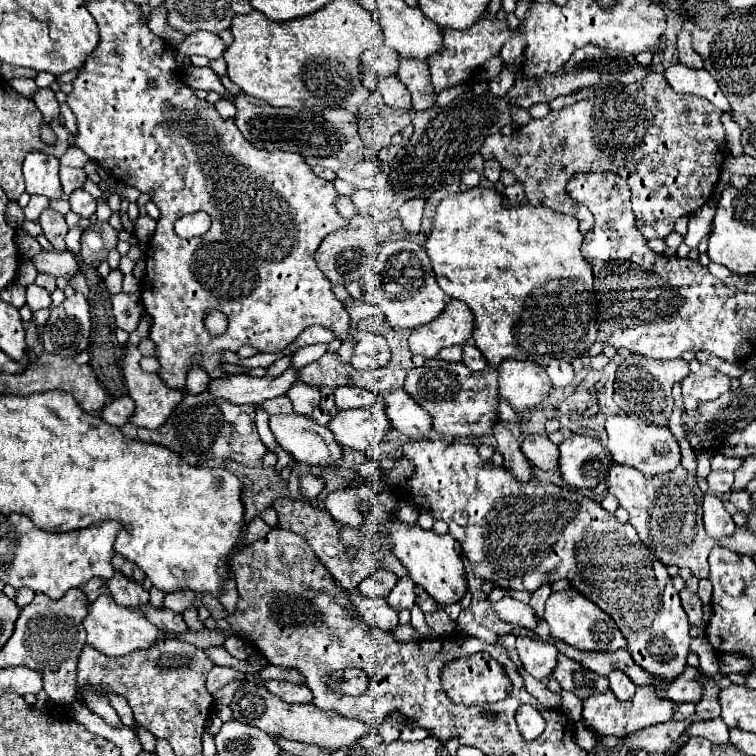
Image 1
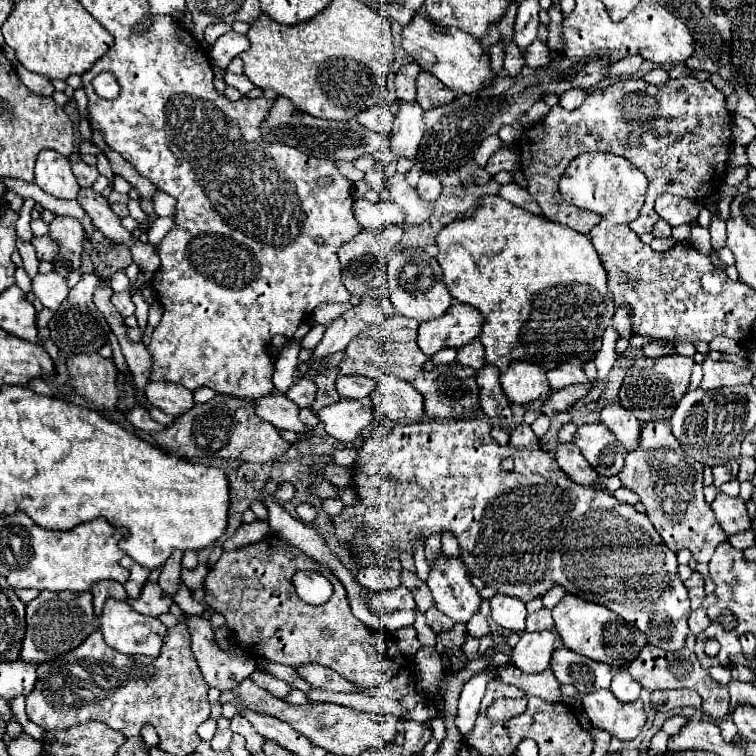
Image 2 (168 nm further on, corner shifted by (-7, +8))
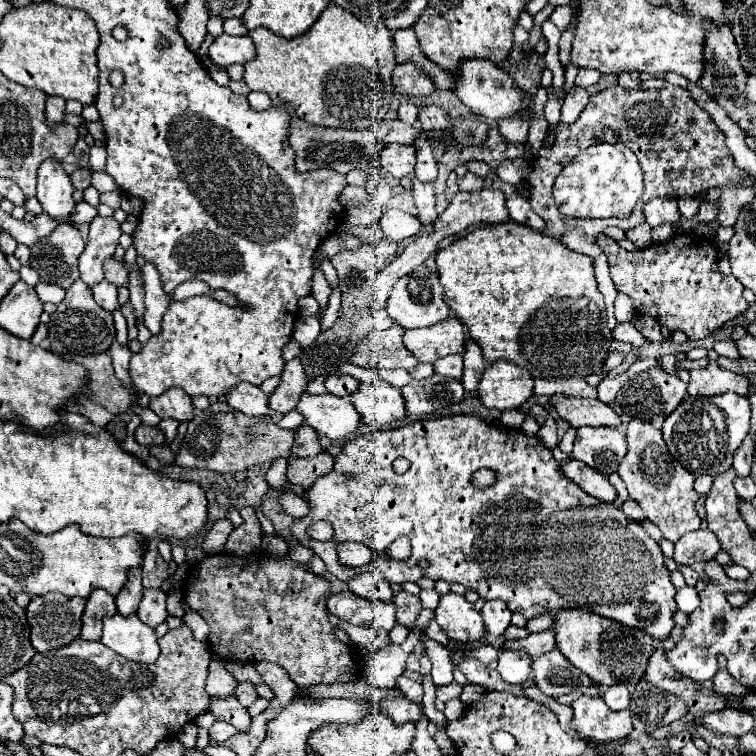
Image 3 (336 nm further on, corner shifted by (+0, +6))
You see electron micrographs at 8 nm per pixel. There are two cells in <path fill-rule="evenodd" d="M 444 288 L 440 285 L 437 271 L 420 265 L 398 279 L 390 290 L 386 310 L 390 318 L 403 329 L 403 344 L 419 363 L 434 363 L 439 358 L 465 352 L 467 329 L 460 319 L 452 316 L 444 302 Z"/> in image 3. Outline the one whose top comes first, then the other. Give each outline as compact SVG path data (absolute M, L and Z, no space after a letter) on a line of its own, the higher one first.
M420 265L406 276L402 276L392 286L386 310L390 318L402 329L424 328L443 322L452 316L451 309L444 302L443 296L444 288L440 285L437 271L433 272L428 266Z
M455 316L432 326L403 329L403 344L419 363L434 363L439 358L465 352L467 329Z

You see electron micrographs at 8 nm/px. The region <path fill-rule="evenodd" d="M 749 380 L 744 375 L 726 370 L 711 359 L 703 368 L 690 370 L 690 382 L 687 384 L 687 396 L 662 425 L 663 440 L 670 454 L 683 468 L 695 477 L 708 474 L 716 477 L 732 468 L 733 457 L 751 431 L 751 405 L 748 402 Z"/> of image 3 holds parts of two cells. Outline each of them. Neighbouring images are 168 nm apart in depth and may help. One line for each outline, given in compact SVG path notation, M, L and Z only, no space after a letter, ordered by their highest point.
M711 359L706 367L690 370L687 395L707 397L732 392L748 397L748 387L749 380L746 376L726 370Z
M732 392L707 397L687 395L679 407L676 407L671 416L668 416L668 419L664 421L661 432L668 451L683 468L688 469L688 472L691 472L695 477L701 476L701 474L716 477L732 468L736 450L747 438L748 432L751 431L750 419L751 405L747 397Z

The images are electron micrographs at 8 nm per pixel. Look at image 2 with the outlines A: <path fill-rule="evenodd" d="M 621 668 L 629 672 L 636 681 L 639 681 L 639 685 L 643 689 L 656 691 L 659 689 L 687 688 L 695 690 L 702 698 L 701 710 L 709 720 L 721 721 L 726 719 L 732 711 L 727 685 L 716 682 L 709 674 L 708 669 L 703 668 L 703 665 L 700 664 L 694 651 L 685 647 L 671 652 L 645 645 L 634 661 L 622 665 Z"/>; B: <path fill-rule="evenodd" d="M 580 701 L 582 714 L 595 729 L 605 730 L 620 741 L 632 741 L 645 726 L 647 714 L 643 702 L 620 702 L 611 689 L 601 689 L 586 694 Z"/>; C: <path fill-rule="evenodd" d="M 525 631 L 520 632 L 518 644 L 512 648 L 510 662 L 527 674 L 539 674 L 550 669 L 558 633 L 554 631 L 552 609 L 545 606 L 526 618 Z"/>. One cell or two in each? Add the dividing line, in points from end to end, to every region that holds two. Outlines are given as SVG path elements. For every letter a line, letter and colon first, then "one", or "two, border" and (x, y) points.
A: one
B: one
C: two, border (525, 631), (537, 632), (544, 629), (553, 631)

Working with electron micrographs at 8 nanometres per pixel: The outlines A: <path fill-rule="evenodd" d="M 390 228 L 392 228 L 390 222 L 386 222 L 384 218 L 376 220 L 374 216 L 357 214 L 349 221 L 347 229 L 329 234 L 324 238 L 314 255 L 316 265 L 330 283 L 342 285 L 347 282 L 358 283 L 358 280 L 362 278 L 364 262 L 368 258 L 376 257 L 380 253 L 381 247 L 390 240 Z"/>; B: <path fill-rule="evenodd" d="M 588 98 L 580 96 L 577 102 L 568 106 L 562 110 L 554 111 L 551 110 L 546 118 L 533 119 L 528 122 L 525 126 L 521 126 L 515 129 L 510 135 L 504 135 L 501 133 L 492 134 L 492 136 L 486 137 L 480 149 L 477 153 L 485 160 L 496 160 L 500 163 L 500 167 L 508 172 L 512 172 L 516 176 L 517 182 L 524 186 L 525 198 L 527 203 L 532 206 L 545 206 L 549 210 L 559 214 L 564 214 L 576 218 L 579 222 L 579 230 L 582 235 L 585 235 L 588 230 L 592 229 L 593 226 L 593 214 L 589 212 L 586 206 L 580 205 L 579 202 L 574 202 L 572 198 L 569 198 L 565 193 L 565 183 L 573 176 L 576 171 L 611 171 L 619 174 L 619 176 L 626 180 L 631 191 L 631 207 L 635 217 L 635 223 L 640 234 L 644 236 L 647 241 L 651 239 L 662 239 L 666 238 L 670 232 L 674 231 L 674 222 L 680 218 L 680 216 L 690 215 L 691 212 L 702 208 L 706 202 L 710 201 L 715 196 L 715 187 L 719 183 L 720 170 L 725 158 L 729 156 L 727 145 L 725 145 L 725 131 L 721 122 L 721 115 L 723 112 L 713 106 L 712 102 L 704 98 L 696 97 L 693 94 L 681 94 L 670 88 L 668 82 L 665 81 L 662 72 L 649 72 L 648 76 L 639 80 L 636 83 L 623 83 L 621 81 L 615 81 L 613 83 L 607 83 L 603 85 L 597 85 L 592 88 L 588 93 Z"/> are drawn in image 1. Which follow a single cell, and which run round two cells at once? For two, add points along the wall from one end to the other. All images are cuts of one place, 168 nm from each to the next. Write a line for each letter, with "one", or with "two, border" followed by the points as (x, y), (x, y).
A: one
B: one

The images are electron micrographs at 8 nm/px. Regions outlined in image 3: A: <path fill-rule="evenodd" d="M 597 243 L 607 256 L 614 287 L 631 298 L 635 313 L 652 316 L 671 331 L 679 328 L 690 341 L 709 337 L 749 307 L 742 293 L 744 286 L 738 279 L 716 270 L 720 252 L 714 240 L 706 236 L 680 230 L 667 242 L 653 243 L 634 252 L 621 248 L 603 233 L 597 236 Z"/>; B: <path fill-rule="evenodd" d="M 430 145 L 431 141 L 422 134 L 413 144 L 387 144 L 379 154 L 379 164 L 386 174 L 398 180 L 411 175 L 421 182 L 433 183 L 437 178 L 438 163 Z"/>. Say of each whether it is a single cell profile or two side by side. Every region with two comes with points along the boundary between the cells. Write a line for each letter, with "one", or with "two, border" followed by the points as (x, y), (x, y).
A: one
B: two, border (413, 144), (415, 150), (413, 175)

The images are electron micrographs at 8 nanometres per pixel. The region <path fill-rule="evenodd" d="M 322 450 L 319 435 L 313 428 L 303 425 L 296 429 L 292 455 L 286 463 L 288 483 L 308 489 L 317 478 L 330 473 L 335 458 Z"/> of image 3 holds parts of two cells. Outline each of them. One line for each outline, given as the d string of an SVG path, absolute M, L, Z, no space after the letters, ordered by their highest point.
M301 426L295 431L295 441L291 457L313 457L322 453L319 435L308 426Z
M325 451L313 457L291 457L286 463L288 483L308 489L317 478L330 473L334 464L335 458Z

